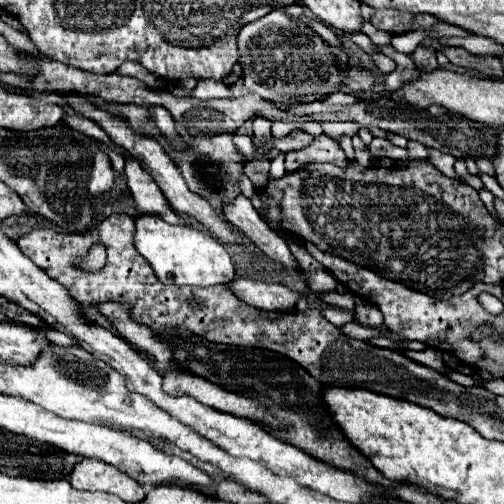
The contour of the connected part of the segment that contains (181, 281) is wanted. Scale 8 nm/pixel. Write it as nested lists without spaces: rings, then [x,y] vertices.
[[[154,214],[134,216],[134,228],[134,246],[148,260],[160,282],[174,286],[214,286],[234,280],[230,254],[210,234],[192,226],[172,226]]]

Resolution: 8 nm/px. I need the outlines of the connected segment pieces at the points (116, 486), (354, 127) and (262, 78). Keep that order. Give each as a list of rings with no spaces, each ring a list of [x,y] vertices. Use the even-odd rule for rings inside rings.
[[[84,458],[74,466],[74,472],[70,474],[70,484],[76,490],[90,490],[90,492],[100,490],[116,494],[126,502],[140,502],[146,496],[142,484],[138,484],[118,468],[104,464],[102,460],[96,458]]]
[[[321,122],[319,123],[326,135],[337,138],[342,135],[352,137],[358,133],[358,125],[353,122]]]
[[[272,10],[246,24],[238,32],[238,52],[242,80],[248,92],[274,104],[310,104],[324,100],[342,86],[352,92],[370,92],[374,86],[374,76],[368,68],[362,68],[360,64],[342,64],[312,28],[282,10]]]

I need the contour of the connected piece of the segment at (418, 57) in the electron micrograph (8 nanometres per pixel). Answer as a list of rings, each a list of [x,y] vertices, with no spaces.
[[[432,48],[416,50],[416,52],[412,54],[412,58],[414,58],[414,62],[416,62],[418,66],[422,66],[424,72],[430,72],[430,70],[436,70],[436,68],[438,68],[438,64],[436,64],[436,52],[434,52]]]

